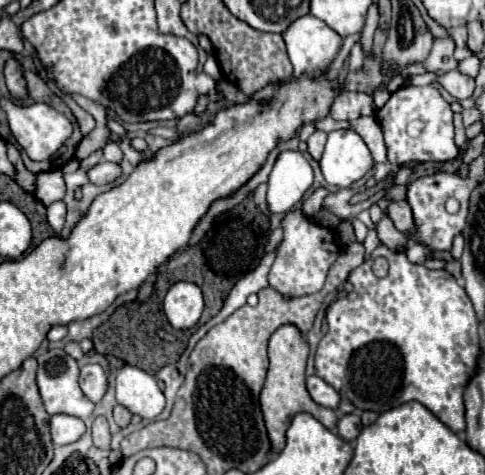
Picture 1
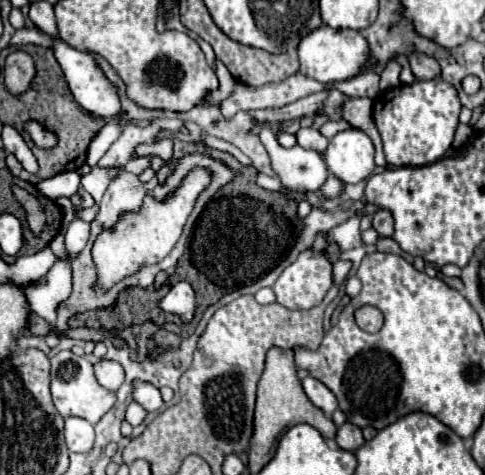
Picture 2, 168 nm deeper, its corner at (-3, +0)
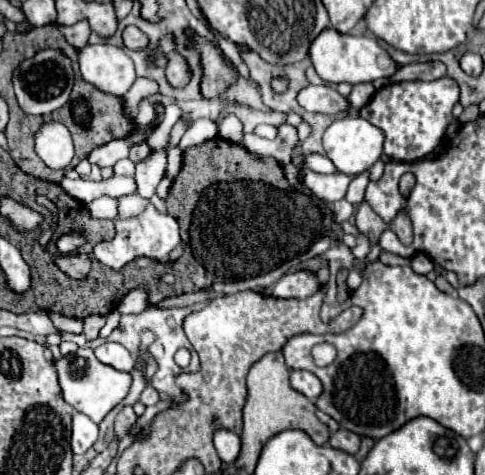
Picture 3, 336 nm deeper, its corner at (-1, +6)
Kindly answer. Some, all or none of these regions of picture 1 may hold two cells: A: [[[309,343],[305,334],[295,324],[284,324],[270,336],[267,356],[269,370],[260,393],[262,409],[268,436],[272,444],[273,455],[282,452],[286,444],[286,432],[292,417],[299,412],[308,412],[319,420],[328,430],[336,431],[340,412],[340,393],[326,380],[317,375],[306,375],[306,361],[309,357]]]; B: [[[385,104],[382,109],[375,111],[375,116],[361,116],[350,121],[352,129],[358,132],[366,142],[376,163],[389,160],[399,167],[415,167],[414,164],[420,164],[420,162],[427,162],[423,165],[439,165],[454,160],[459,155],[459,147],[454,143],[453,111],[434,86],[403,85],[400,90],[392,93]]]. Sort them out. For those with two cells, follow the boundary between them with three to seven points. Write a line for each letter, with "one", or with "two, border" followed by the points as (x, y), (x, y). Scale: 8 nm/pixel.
A: two, border (307, 376), (305, 386), (308, 394), (321, 406), (330, 407), (337, 411)
B: two, border (375, 116), (383, 135), (387, 159)

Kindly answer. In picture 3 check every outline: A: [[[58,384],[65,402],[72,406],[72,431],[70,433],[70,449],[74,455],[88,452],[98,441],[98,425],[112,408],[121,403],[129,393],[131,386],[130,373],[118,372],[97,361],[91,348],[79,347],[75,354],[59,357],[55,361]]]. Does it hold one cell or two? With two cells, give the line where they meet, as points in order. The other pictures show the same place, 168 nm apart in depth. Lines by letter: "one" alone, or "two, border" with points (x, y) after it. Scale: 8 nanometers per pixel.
A: two, border (73, 410), (85, 413), (98, 424)

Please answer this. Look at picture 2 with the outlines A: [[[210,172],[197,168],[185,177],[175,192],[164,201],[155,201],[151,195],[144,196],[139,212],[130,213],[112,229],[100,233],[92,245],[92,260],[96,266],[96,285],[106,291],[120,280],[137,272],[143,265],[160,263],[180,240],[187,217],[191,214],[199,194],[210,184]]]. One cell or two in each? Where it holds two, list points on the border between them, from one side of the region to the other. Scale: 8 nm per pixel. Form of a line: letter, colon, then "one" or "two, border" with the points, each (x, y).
A: one

